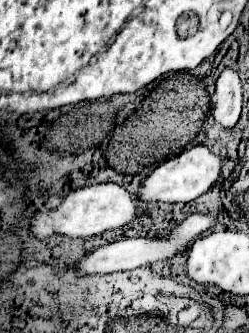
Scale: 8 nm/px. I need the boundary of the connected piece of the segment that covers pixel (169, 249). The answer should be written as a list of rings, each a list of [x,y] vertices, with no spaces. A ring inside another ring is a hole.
[[[194,212],[166,236],[128,238],[128,240],[106,244],[102,248],[98,248],[96,252],[92,252],[86,260],[76,264],[74,268],[78,272],[84,272],[84,274],[96,274],[96,272],[98,274],[110,274],[110,272],[120,272],[120,270],[134,270],[134,268],[140,268],[140,266],[146,266],[146,264],[154,264],[154,262],[164,262],[164,260],[170,260],[170,258],[182,254],[186,250],[186,246],[190,246],[198,236],[204,236],[216,224],[218,224],[218,218],[214,214]]]

